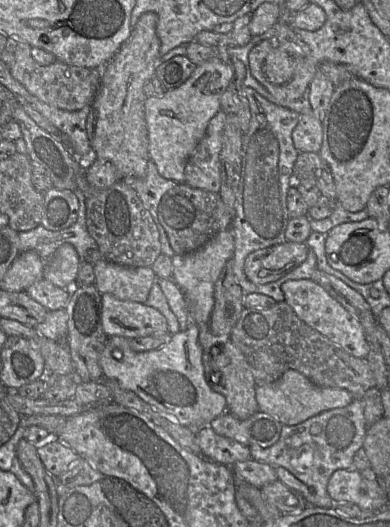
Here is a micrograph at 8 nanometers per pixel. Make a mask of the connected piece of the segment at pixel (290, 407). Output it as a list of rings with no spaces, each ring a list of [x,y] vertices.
[[[289,369],[280,378],[255,391],[259,411],[277,418],[283,425],[296,425],[323,411],[347,406],[354,401],[354,395],[346,389],[321,387],[312,383],[302,373]]]

